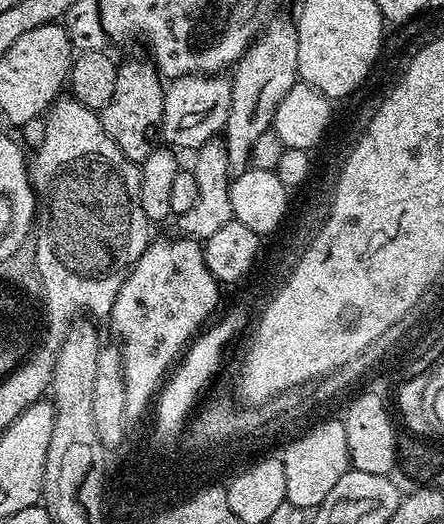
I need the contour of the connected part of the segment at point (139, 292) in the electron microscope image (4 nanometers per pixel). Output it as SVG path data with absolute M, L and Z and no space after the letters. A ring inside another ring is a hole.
M174 235L168 241L152 240L141 259L127 273L121 291L111 308L109 324L115 332L119 357L123 361L123 378L125 379L125 415L129 419L139 417L152 408L156 394L171 373L173 366L183 356L184 350L193 338L208 324L207 316L219 305L220 282L205 267L203 246L198 240Z

